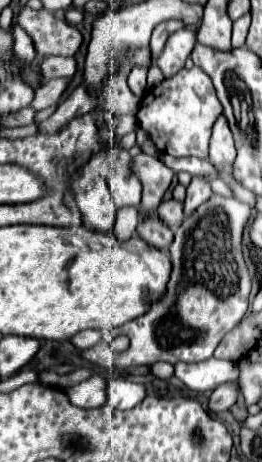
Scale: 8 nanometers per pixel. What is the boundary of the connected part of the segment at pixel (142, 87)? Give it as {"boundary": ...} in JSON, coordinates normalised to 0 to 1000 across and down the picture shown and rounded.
{"boundary":[[[515,143],[515,147],[492,156],[485,177],[492,177],[500,199],[508,199],[515,208],[538,212],[538,208],[553,203],[553,195],[561,195],[561,147],[546,147],[546,143]]]}

